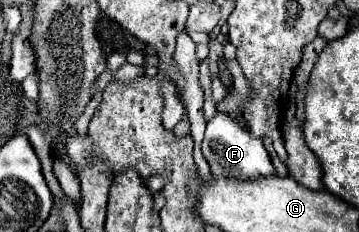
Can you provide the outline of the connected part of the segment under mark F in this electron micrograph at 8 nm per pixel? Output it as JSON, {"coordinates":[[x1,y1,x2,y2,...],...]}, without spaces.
{"coordinates":[[217,113,209,123,203,139,203,155,211,165,215,177,233,177,233,179,259,179,275,175,275,167,271,163,269,153,263,147,263,141,251,137,247,129,243,129,235,119,225,113]]}

